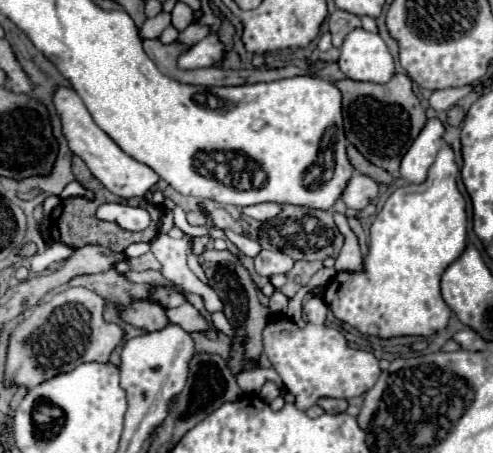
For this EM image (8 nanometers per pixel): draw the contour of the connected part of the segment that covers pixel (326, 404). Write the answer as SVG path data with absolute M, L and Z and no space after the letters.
M321 398L319 406L327 412L327 414L339 414L347 410L347 400L335 400L335 398Z

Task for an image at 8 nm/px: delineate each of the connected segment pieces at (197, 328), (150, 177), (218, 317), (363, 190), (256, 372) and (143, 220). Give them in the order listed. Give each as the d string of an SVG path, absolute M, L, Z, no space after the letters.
M185 302L179 308L171 308L165 312L171 324L179 324L181 328L187 328L187 332L203 332L207 334L209 340L217 340L217 330L211 328L211 324L199 314L199 310L191 302Z
M57 86L55 94L53 94L53 104L55 110L61 118L61 130L63 136L69 144L69 150L73 154L77 154L91 170L91 174L113 194L117 194L119 198L135 198L135 196L145 196L155 182L159 180L159 176L143 162L137 162L135 158L127 156L91 118L89 110L85 108L85 104L81 102L81 98L77 96L77 92L69 86Z
M217 312L217 314L211 314L211 320L213 320L213 324L227 336L227 338L235 338L235 332L233 332L233 328L231 328L231 324L229 324L229 320L223 316L223 312Z
M355 172L343 192L343 202L353 210L363 210L379 192L379 184L367 174Z
M263 366L243 368L243 372L239 372L239 376L235 376L235 378L237 378L239 388L241 388L245 394L259 394L261 386L263 386L267 380L277 382L279 386L283 386L281 380L279 380L279 374L273 372L271 368L263 368Z
M105 203L97 209L97 217L100 220L111 220L119 226L123 226L125 230L145 230L151 222L147 210L143 208L135 208L135 206L129 206L129 204L122 203Z

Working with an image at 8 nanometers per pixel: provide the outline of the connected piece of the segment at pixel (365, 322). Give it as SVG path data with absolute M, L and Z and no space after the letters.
M449 146L439 150L435 164L429 168L423 184L397 188L377 214L371 226L369 252L363 258L363 268L357 272L339 272L323 290L323 300L331 308L337 320L353 326L361 334L377 338L397 336L433 336L443 330L449 322L451 308L445 304L439 292L439 278L445 268L459 258L465 250L467 236L467 214L465 200L457 190L457 164L455 154Z

